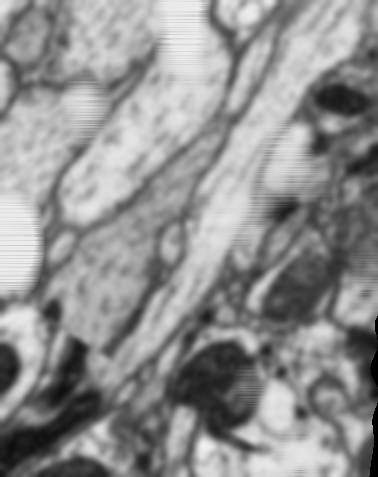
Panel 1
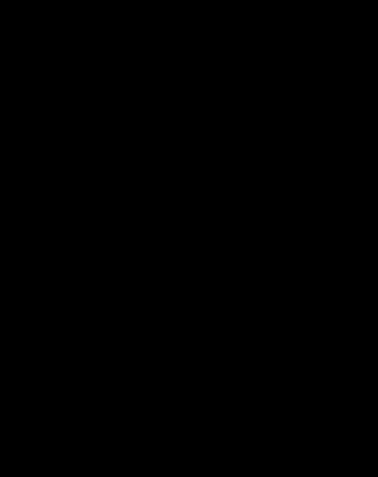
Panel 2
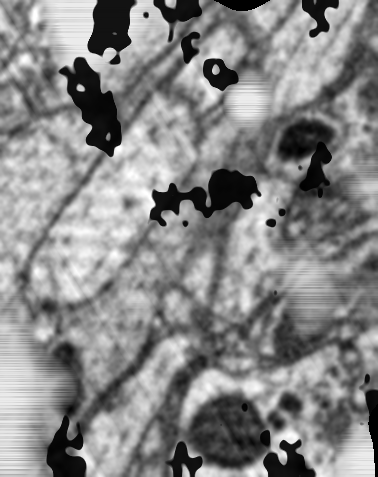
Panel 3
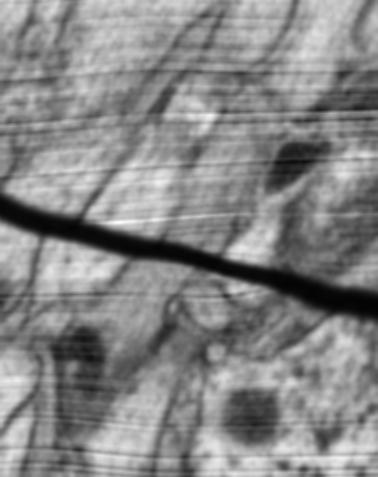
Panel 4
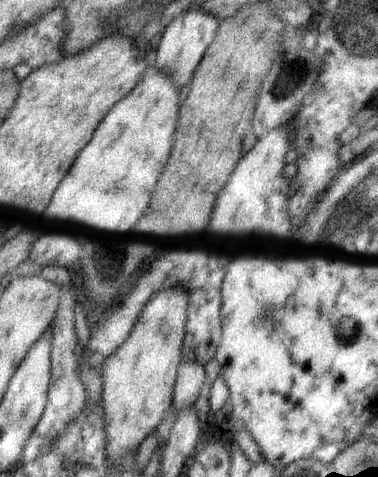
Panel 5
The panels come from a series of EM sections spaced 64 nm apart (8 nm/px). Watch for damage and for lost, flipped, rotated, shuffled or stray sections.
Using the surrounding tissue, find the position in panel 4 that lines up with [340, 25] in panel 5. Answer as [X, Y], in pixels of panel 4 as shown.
[340, 115]

